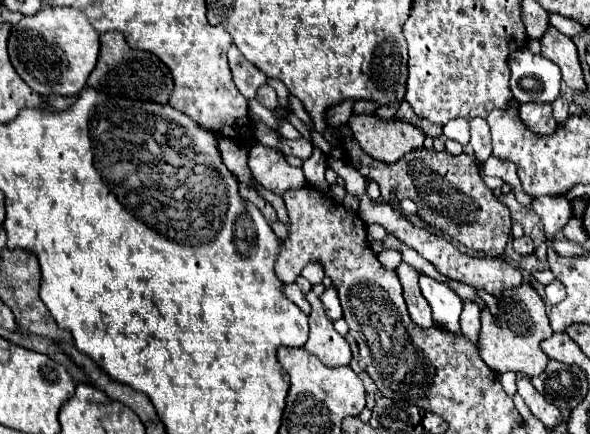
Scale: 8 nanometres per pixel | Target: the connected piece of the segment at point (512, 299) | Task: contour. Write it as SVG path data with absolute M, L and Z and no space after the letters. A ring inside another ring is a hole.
M522 282L518 288L504 292L504 298L500 300L500 318L494 318L490 310L484 308L480 314L480 322L482 328L478 334L478 352L492 372L504 374L512 370L528 378L540 376L540 372L544 372L548 356L542 352L540 342L552 336L552 328L542 298L528 282Z

